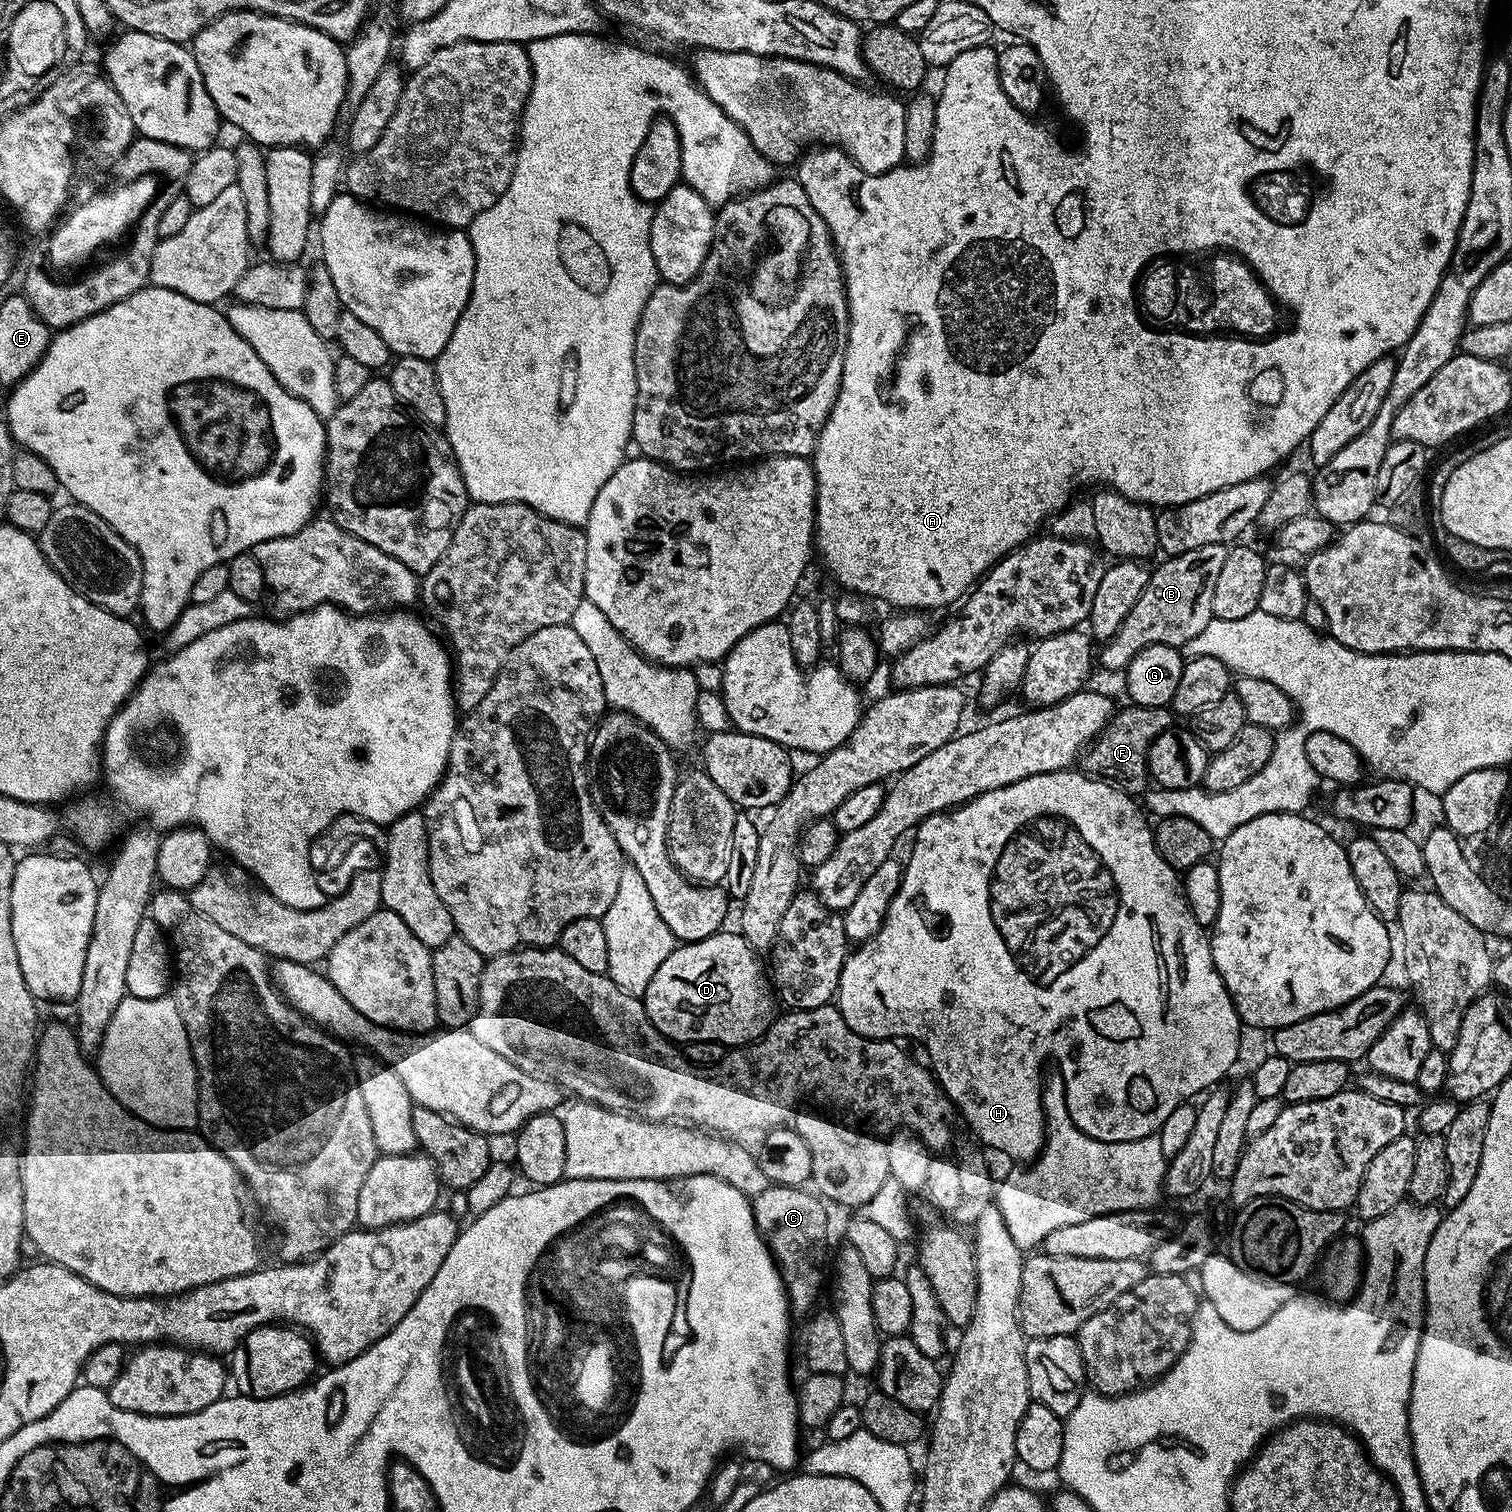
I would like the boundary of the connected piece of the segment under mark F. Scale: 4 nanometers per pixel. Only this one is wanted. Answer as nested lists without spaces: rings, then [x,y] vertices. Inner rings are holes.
[[[1127,706],[1115,713],[1082,756],[1082,768],[1089,777],[1099,778],[1136,798],[1149,787],[1148,751],[1158,734],[1173,727],[1174,716],[1167,707]]]

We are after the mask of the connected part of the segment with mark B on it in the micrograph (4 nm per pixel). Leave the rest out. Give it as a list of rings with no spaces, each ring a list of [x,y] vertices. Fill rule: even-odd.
[[[1227,544],[1198,546],[1198,550],[1186,550],[1186,554],[1161,559],[1161,564],[1151,569],[1138,602],[1134,602],[1130,614],[1126,614],[1126,622],[1118,626],[1111,640],[1101,647],[1104,648],[1101,652],[1099,649],[1099,667],[1101,664],[1108,672],[1123,673],[1128,663],[1146,646],[1161,644],[1180,650],[1190,638],[1202,634],[1214,618],[1210,610],[1214,582],[1226,563],[1228,550]]]

